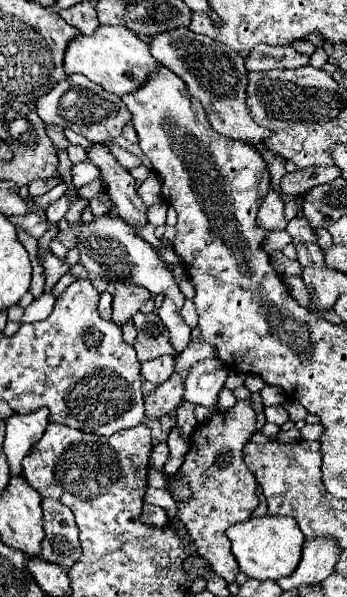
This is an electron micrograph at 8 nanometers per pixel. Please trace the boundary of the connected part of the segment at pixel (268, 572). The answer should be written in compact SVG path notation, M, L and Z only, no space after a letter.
M252 517L246 523L238 523L228 527L226 531L230 543L232 543L232 553L240 565L240 571L246 573L250 579L266 581L266 579L280 579L288 577L300 563L302 559L302 543L306 541L302 531L298 529L296 519L292 517Z

